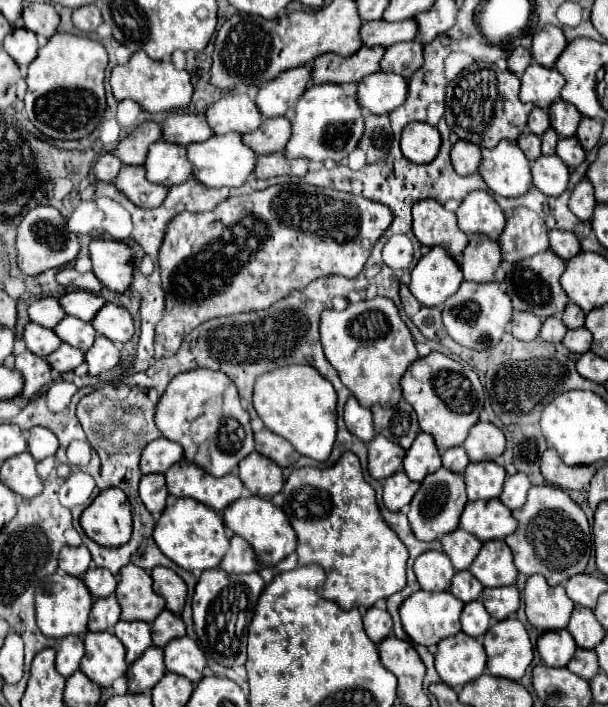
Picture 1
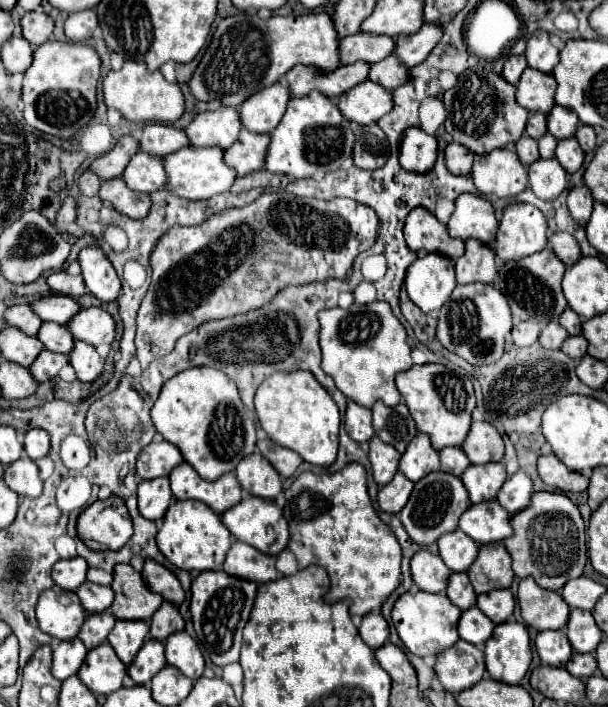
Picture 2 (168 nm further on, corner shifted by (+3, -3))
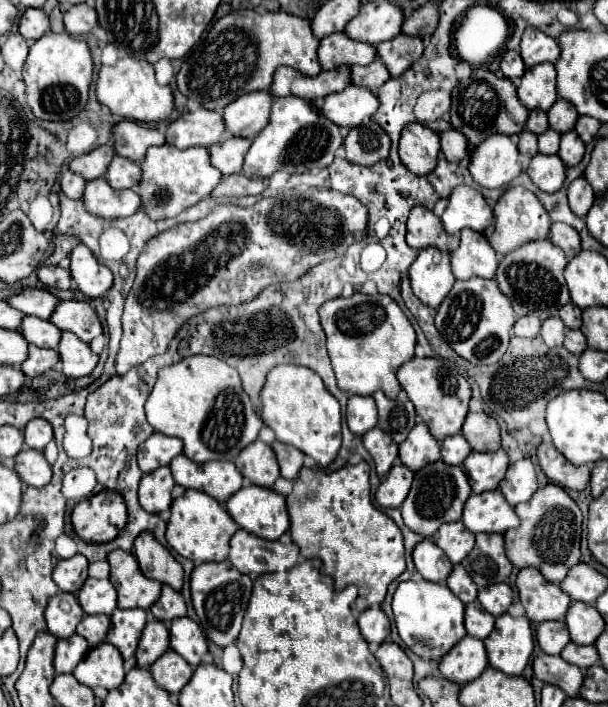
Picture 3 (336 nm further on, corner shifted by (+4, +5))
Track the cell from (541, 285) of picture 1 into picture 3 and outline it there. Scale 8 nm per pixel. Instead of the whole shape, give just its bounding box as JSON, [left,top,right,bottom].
[496,239,570,319]

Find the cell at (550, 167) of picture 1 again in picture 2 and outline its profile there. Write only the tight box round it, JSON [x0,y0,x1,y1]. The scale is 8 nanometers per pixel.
[529,159,567,199]

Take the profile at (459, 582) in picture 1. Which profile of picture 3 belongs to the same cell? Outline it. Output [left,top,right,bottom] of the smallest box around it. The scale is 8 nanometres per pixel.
[448,565,478,603]

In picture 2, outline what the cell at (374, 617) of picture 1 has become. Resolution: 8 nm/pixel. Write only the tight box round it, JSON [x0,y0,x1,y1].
[359,613,389,649]

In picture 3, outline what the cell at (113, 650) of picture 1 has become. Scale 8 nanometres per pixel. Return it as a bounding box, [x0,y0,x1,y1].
[74,643,124,689]

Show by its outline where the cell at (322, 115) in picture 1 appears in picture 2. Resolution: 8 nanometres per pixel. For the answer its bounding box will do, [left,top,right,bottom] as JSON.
[265,93,355,177]

